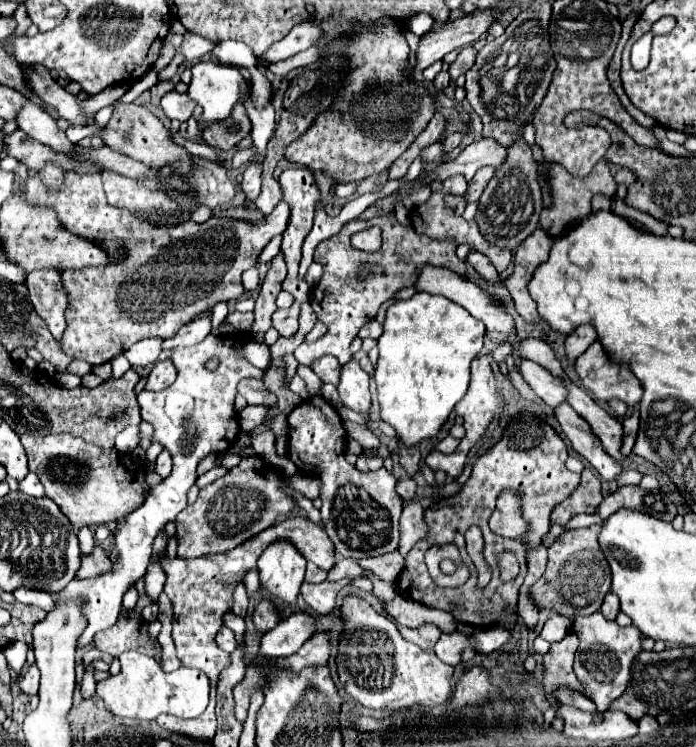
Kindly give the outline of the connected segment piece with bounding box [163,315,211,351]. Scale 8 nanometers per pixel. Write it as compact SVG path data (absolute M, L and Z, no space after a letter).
M211 315L193 319L193 321L187 323L187 327L183 327L183 331L179 331L175 337L163 341L163 351L171 351L171 349L175 349L175 347L179 347L179 345L195 345L195 343L203 341L209 333L211 333Z

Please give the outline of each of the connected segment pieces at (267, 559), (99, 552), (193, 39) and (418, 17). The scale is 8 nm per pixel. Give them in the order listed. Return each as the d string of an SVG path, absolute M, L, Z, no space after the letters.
M277 541L269 545L259 563L261 589L273 595L275 599L295 605L299 589L305 577L305 559L291 543Z
M95 547L91 555L81 557L81 569L77 571L77 579L99 577L111 569L113 565L111 565L111 557L107 555L107 551L103 547Z
M185 33L183 45L181 45L181 53L185 55L187 61L197 61L197 59L203 59L205 55L209 55L211 47L215 47L215 43L207 41L207 39L199 37L199 35Z
M415 13L415 15L409 15L407 19L403 19L403 23L409 31L413 31L417 37L421 37L423 33L427 33L431 29L433 19L427 13Z

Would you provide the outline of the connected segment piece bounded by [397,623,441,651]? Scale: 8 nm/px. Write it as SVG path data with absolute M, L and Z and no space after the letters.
M397 623L397 629L407 641L419 643L419 647L423 647L425 651L431 651L433 643L437 643L437 639L441 635L441 629L437 625L433 625L433 623L425 623L425 625L417 627L417 629L409 629L409 627L403 627L401 623Z

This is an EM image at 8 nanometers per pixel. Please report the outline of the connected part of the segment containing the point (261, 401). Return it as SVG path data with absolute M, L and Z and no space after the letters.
M243 381L239 383L239 393L247 399L249 405L269 407L277 403L277 397L263 385L263 381Z

